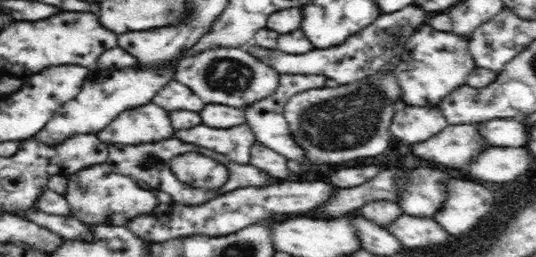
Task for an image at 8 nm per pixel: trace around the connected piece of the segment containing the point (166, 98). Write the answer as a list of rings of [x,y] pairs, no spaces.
[[[171,82],[167,84],[167,88],[159,90],[159,96],[153,98],[153,104],[159,104],[161,108],[167,108],[167,112],[171,110],[191,110],[191,112],[199,112],[203,110],[203,100],[193,94],[187,86],[179,84],[179,82]]]

